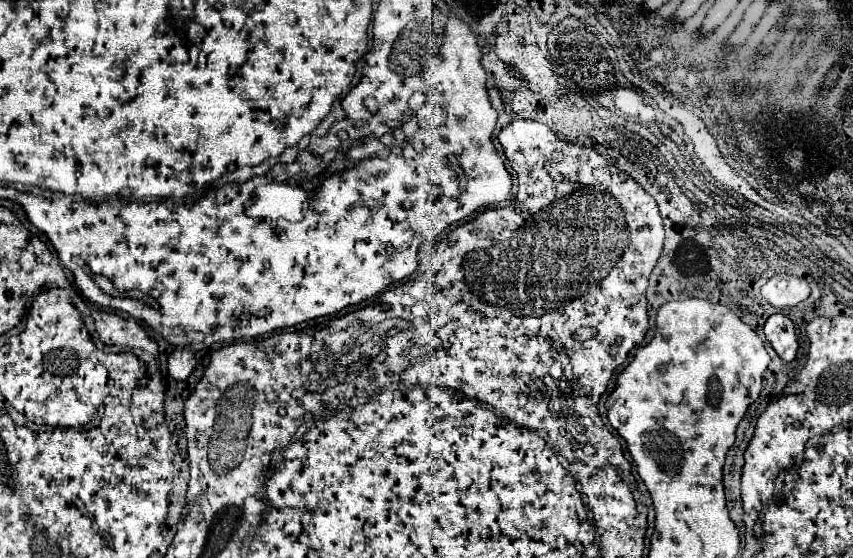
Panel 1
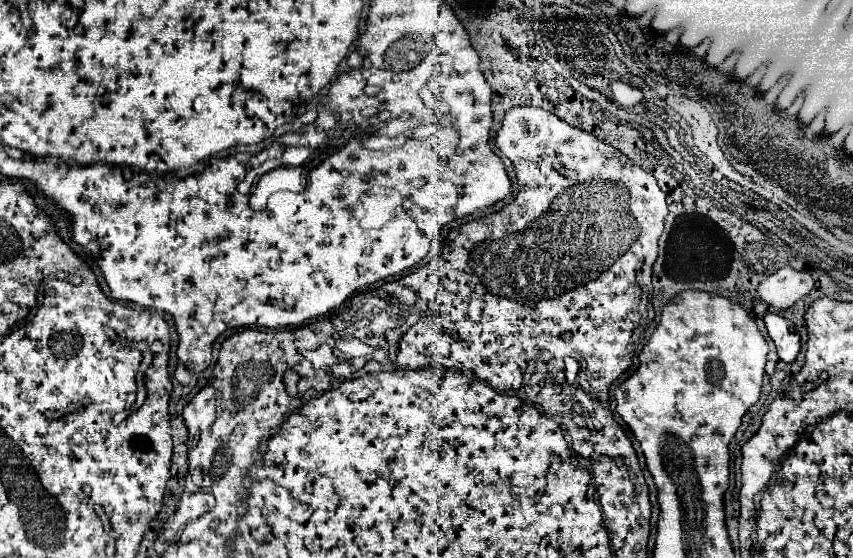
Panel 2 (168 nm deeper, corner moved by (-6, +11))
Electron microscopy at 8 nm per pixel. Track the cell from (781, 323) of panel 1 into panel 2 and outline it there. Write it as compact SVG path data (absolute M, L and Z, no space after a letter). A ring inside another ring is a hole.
M766 314L764 322L770 338L776 344L778 356L784 362L794 362L796 354L800 352L800 334L796 324L782 314Z

